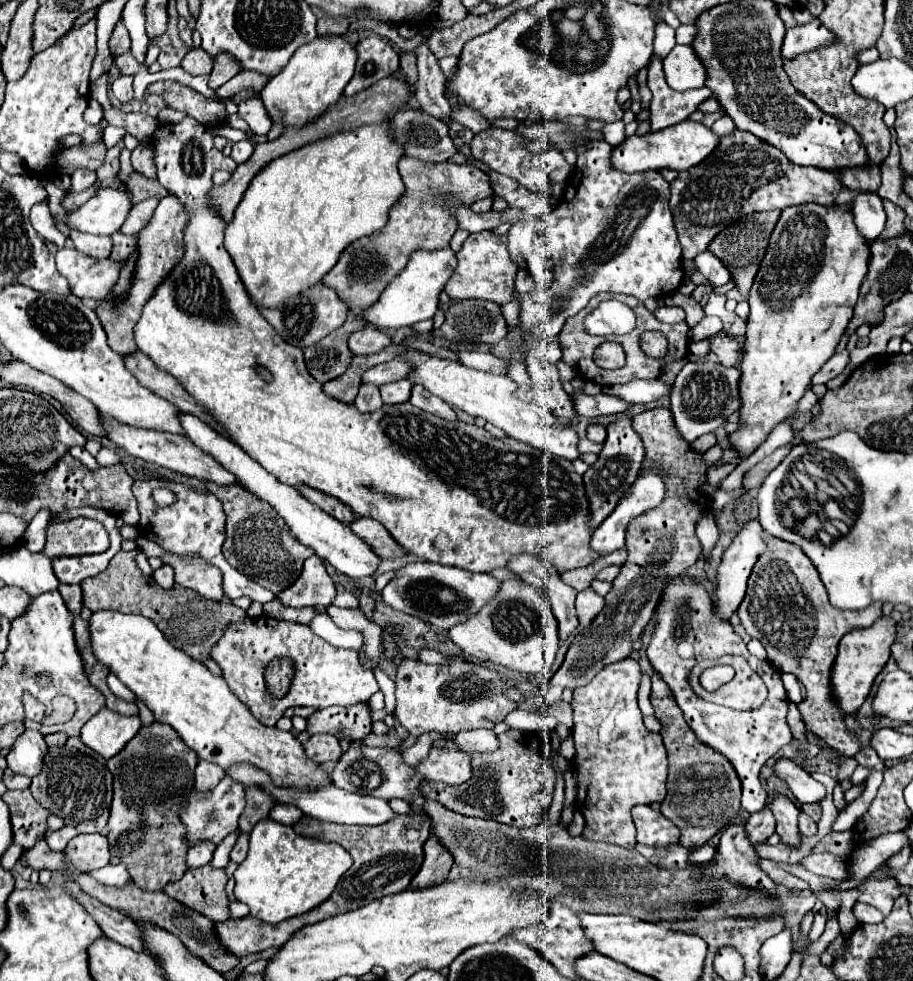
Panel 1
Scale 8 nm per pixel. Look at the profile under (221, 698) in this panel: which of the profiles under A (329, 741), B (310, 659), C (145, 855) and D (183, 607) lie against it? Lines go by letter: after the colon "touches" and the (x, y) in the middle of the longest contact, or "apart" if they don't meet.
A: touches (309, 758)
B: touches (245, 704)
C: touches (180, 736)
D: touches (157, 627)

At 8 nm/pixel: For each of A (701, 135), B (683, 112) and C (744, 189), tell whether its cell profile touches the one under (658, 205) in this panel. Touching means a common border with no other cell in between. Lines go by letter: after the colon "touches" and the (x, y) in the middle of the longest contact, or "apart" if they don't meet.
A: touches (626, 171)
B: apart
C: touches (677, 236)

